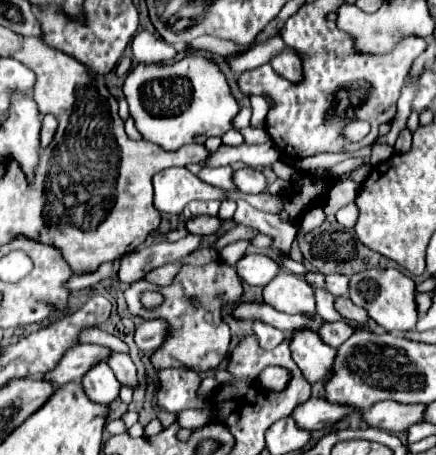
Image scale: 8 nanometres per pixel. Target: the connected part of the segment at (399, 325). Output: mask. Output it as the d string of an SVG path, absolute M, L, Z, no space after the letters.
M397 268L387 270L363 270L351 276L349 298L353 304L365 308L369 316L383 326L387 332L409 332L417 324L417 304L415 304L415 282Z

